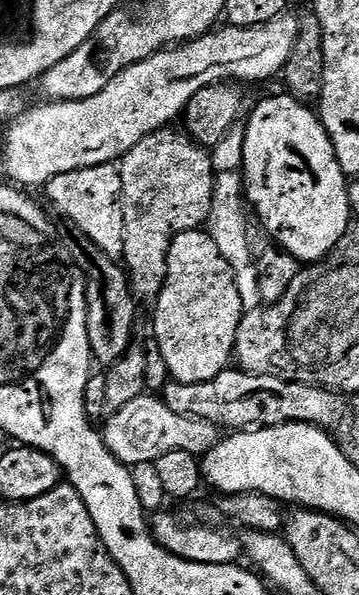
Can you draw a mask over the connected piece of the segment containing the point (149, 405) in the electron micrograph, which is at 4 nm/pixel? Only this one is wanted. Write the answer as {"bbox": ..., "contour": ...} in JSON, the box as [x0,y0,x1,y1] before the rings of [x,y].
{"bbox":[101,395,221,467],"contour":[[[144,395],[133,399],[133,403],[125,403],[125,407],[114,410],[102,422],[101,432],[103,442],[109,447],[111,454],[128,467],[154,463],[161,459],[161,455],[169,455],[169,451],[189,451],[204,455],[221,440],[220,426],[196,417],[177,415],[177,411],[169,411],[159,395]]]}

